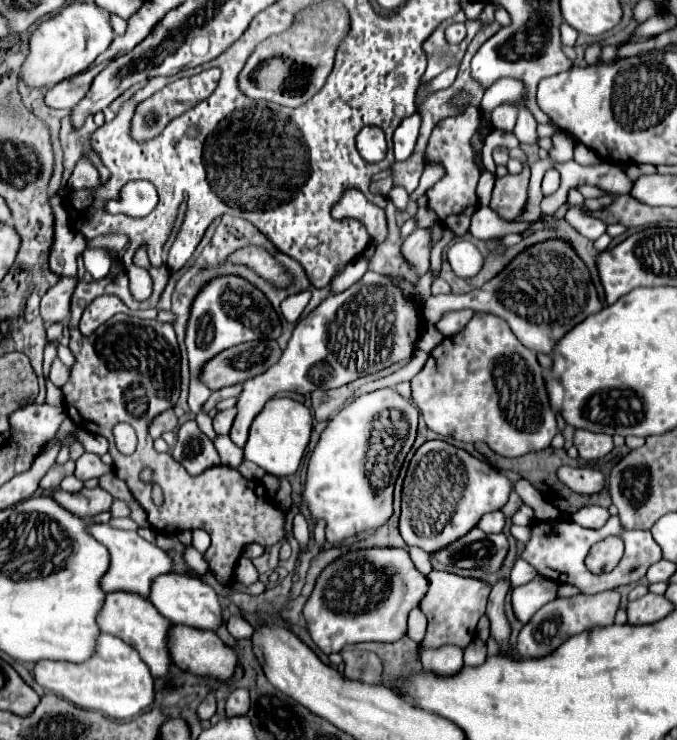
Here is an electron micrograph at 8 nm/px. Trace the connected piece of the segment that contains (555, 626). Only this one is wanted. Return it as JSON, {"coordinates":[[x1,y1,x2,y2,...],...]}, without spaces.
{"coordinates":[[606,590,606,592,598,592,598,594,590,594,590,596,576,594,570,598,556,598,556,600,548,602,546,606,542,606,534,614,534,618,530,618,530,622,522,626,522,630,518,634,516,650,520,656,526,656,526,658,546,656,546,654,554,652,560,644,564,644,570,636,580,634,580,632,592,628,594,624,598,624,598,626,614,624,614,616,616,616,618,606,620,606,620,592,618,590]]}

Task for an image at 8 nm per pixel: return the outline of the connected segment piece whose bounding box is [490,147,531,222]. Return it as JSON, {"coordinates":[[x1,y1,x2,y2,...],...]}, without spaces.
{"coordinates":[[519,147,511,149,511,157,522,161,524,167,522,174,518,176,504,176,496,180,494,194,490,208,506,222,512,222,518,214,522,214,526,202,528,202,528,180,530,180,531,170,527,164,527,157]]}

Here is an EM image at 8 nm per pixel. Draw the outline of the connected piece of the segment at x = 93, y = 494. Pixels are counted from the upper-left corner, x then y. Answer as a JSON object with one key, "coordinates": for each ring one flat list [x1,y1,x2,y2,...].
{"coordinates":[[100,486,94,488,94,490,88,490,88,488,82,488,80,492,64,492,64,490,56,490,52,492,52,498,58,500,58,504,72,512,74,516,82,516,82,518,90,518,90,516,96,516,100,512,106,512,110,510,112,506,112,496,102,490]]}

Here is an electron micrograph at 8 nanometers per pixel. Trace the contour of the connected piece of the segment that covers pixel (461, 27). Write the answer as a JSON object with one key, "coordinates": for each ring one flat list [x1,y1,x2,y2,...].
{"coordinates":[[452,24,452,26,448,26,448,28,446,28,446,40,448,40,450,44,456,44,456,42,460,42,460,40,465,37,465,24]]}

